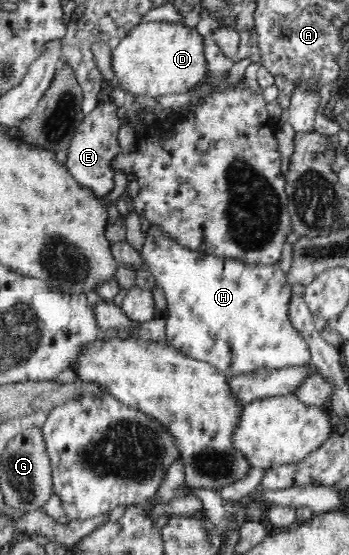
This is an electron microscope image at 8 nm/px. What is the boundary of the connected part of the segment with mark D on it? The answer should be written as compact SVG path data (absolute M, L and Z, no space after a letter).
M142 22L130 29L121 42L112 50L111 69L115 76L112 85L117 85L125 93L133 96L147 96L158 98L167 93L187 93L191 87L195 87L203 77L207 62L203 53L204 38L195 27L189 27L181 22Z

